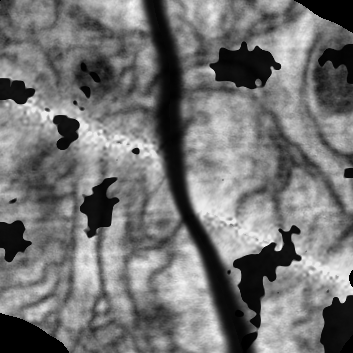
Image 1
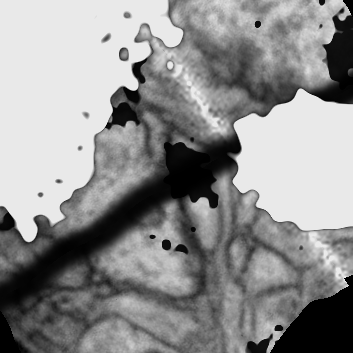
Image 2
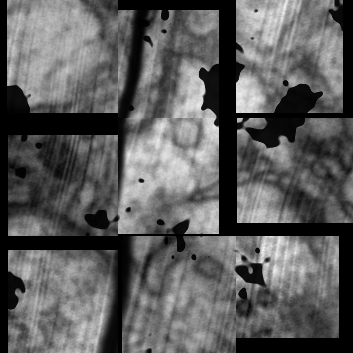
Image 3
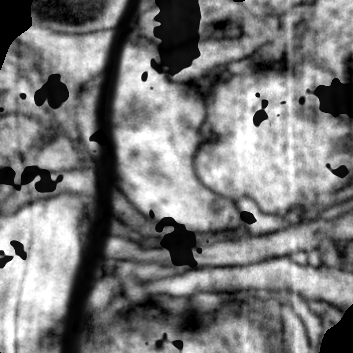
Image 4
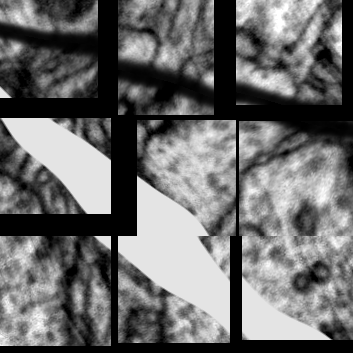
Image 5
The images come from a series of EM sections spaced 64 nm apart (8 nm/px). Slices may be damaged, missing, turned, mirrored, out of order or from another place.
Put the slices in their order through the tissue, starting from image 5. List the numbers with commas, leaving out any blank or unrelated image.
5, 3, 2, 4, 1

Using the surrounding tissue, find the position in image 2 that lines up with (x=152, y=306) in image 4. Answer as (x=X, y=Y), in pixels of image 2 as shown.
(x=265, y=86)

